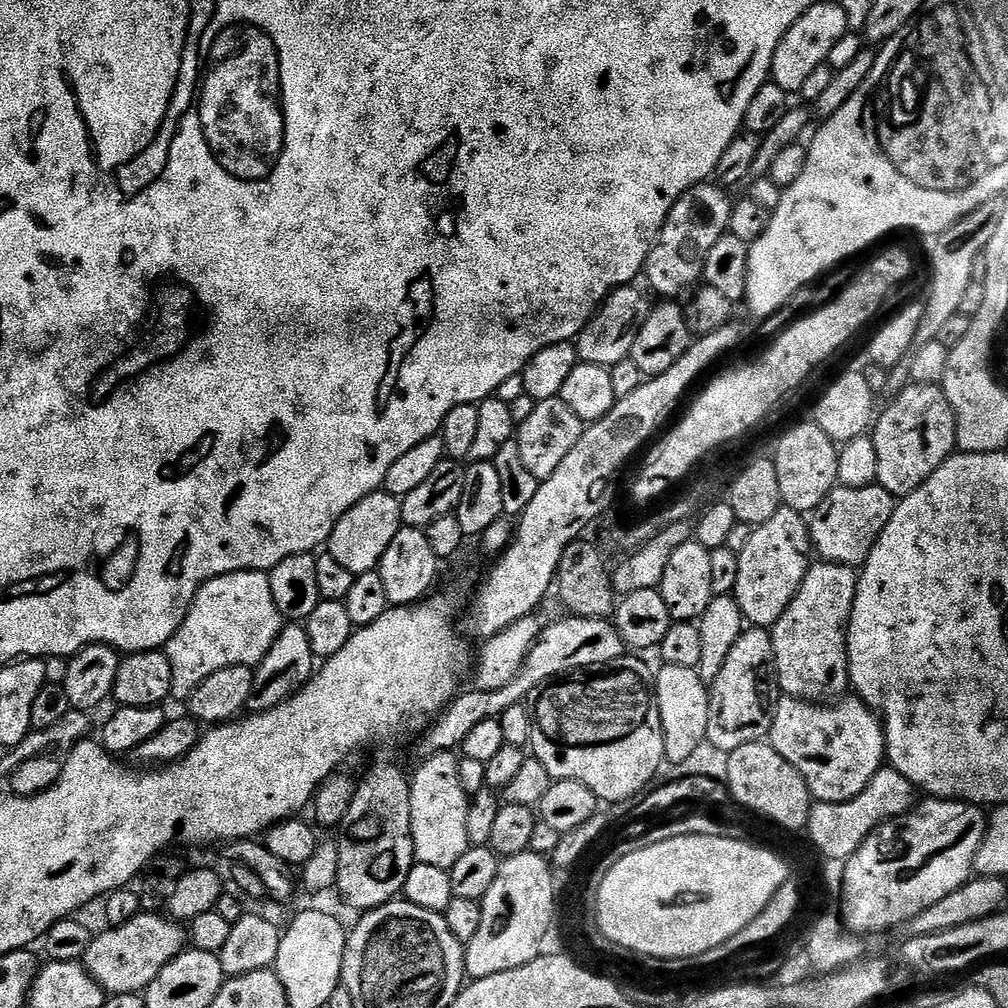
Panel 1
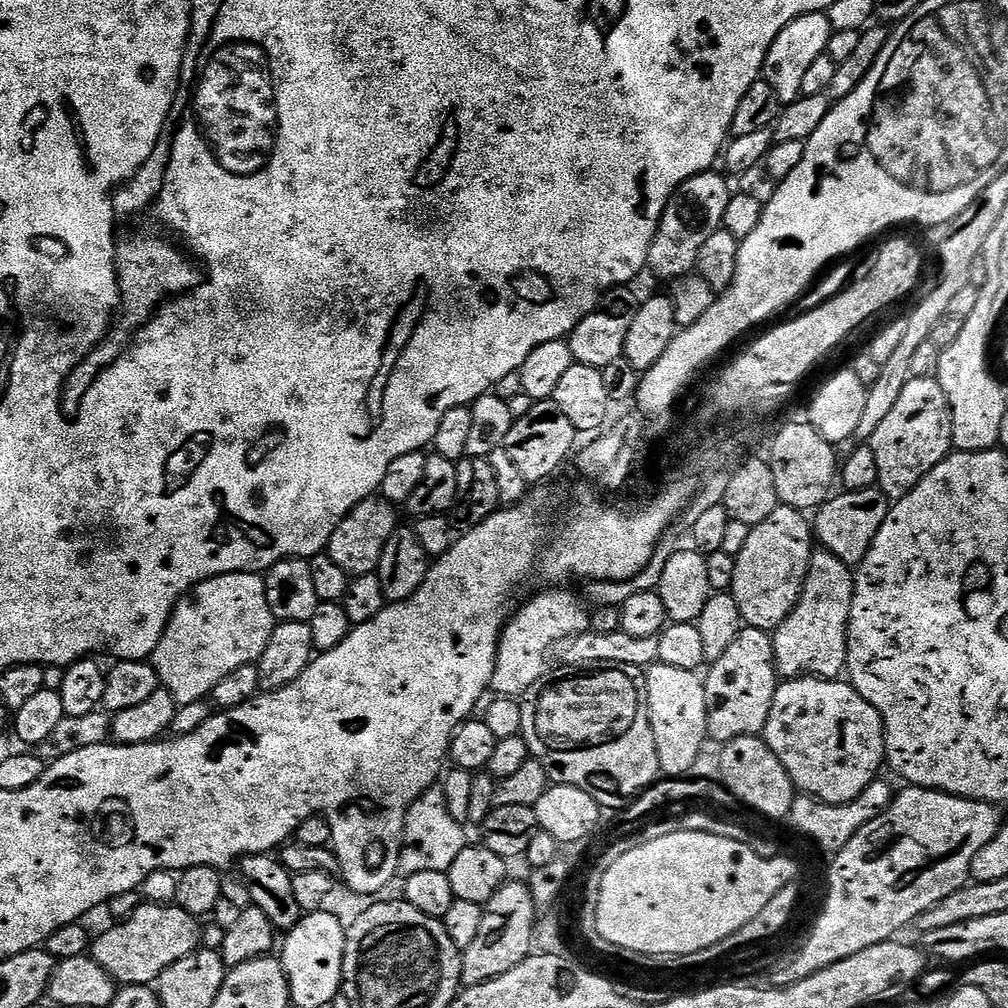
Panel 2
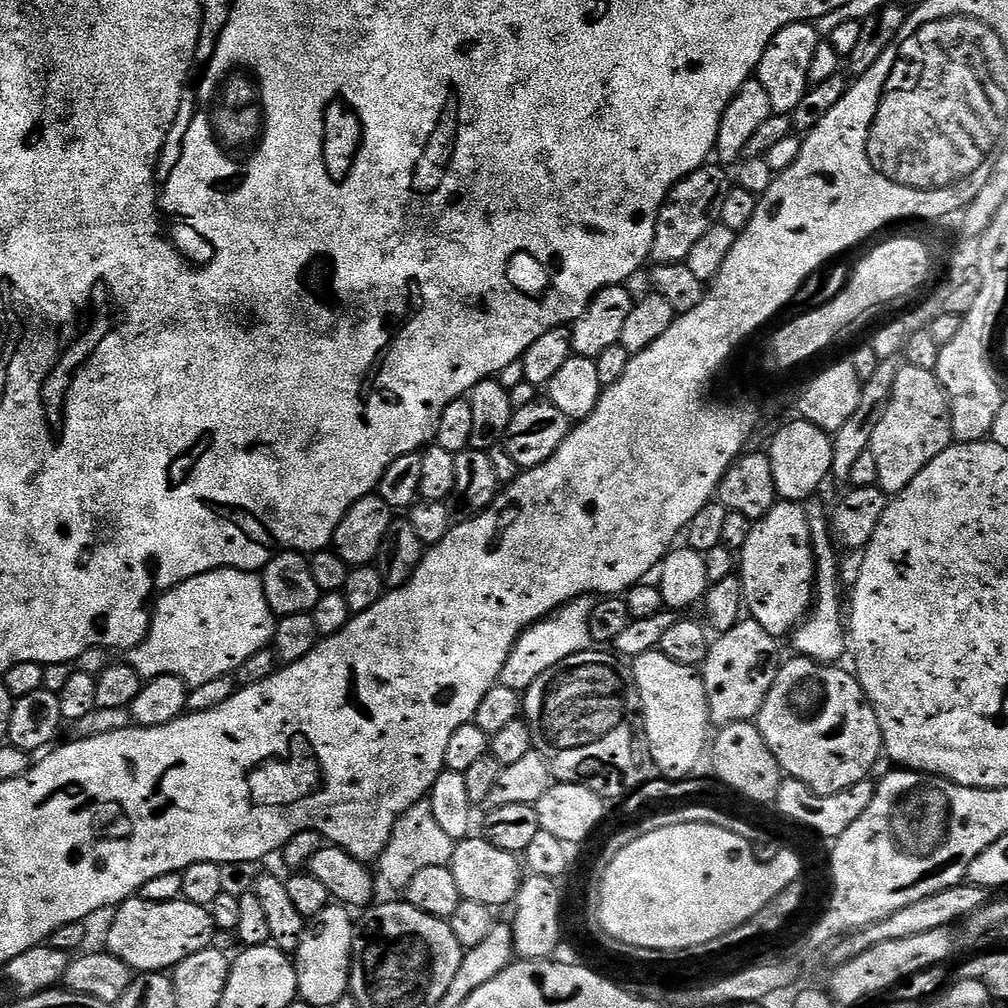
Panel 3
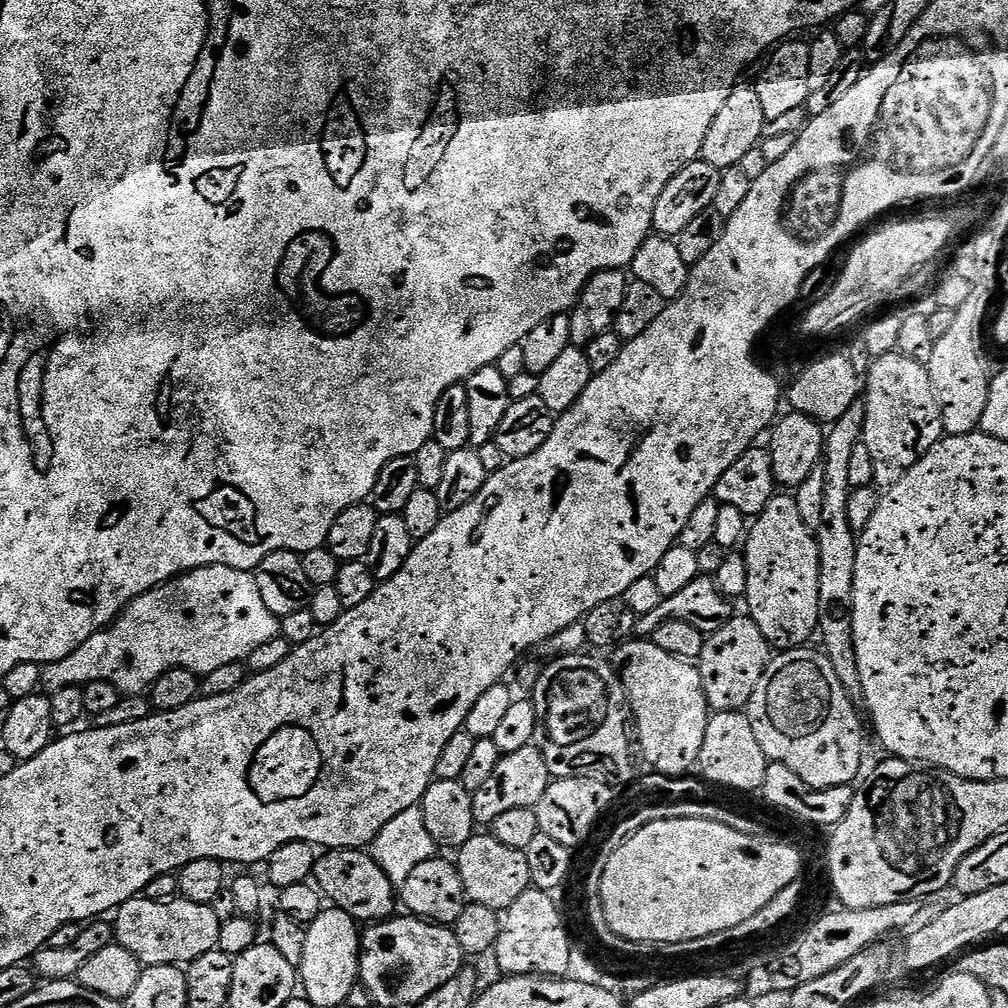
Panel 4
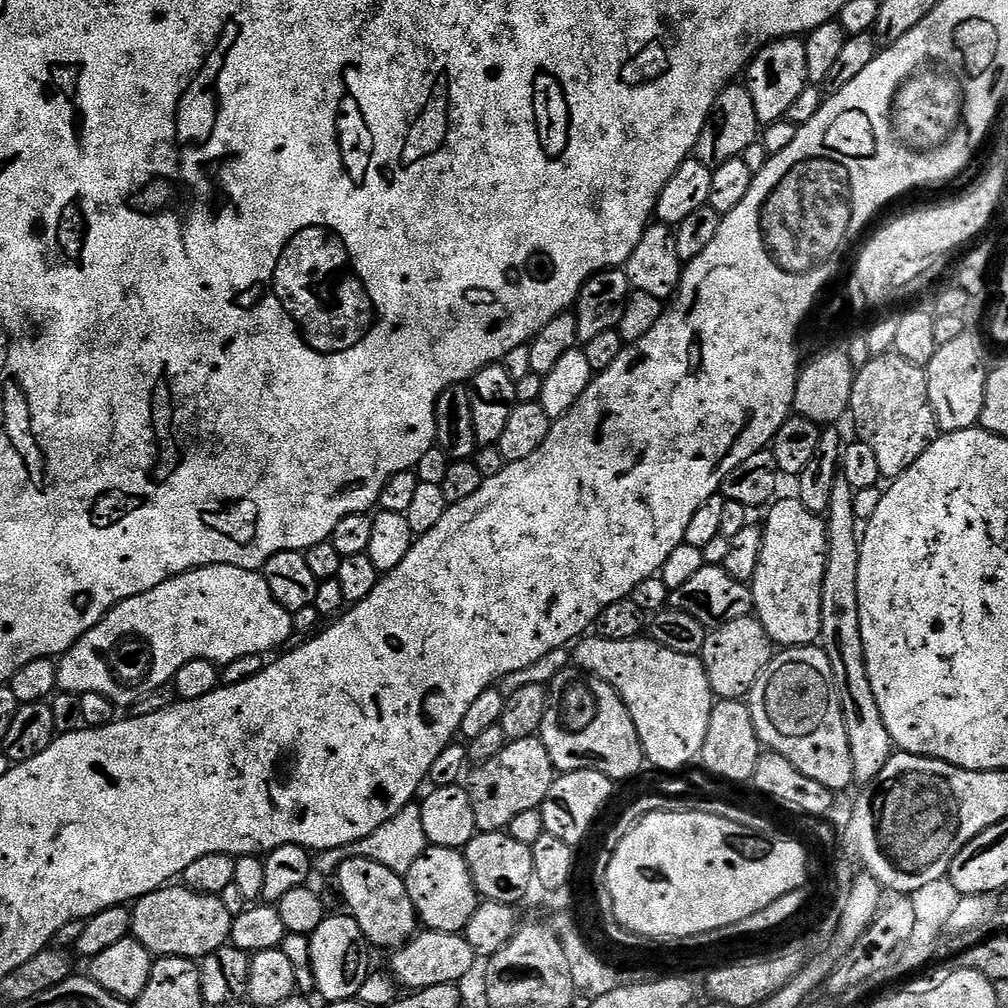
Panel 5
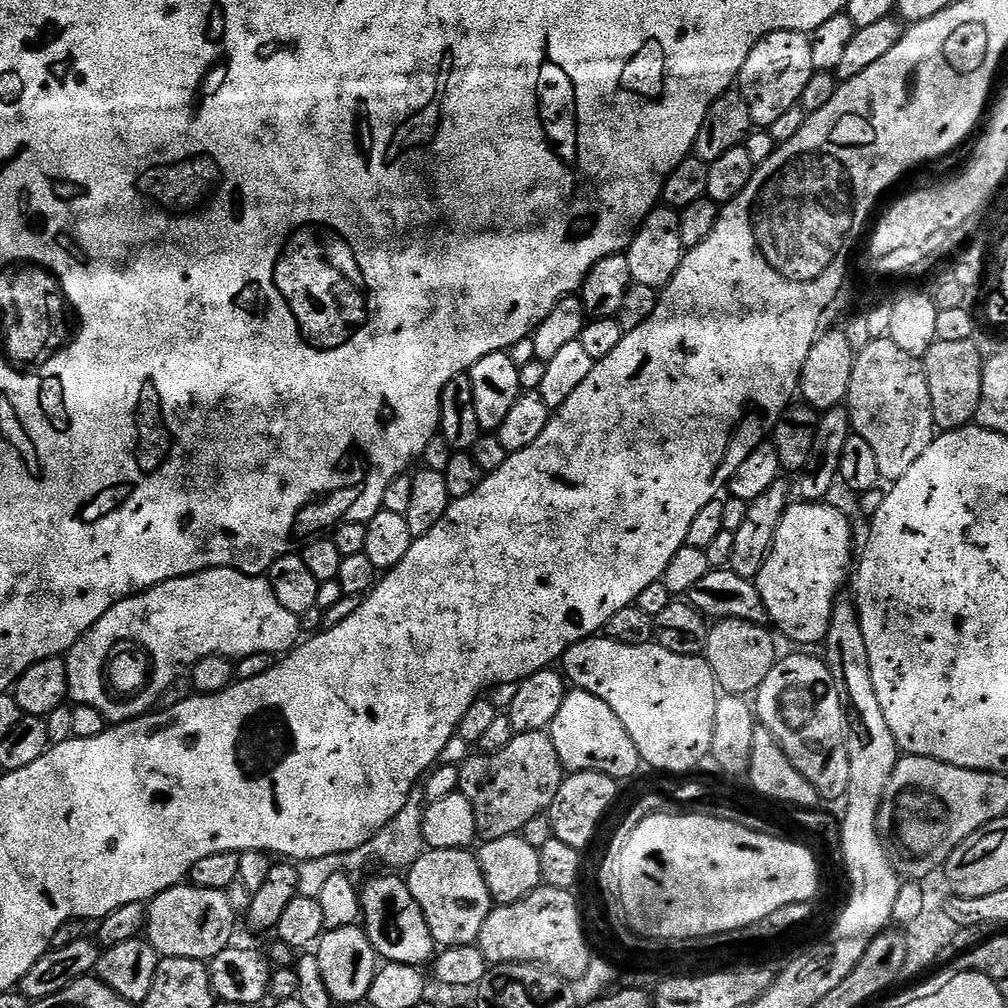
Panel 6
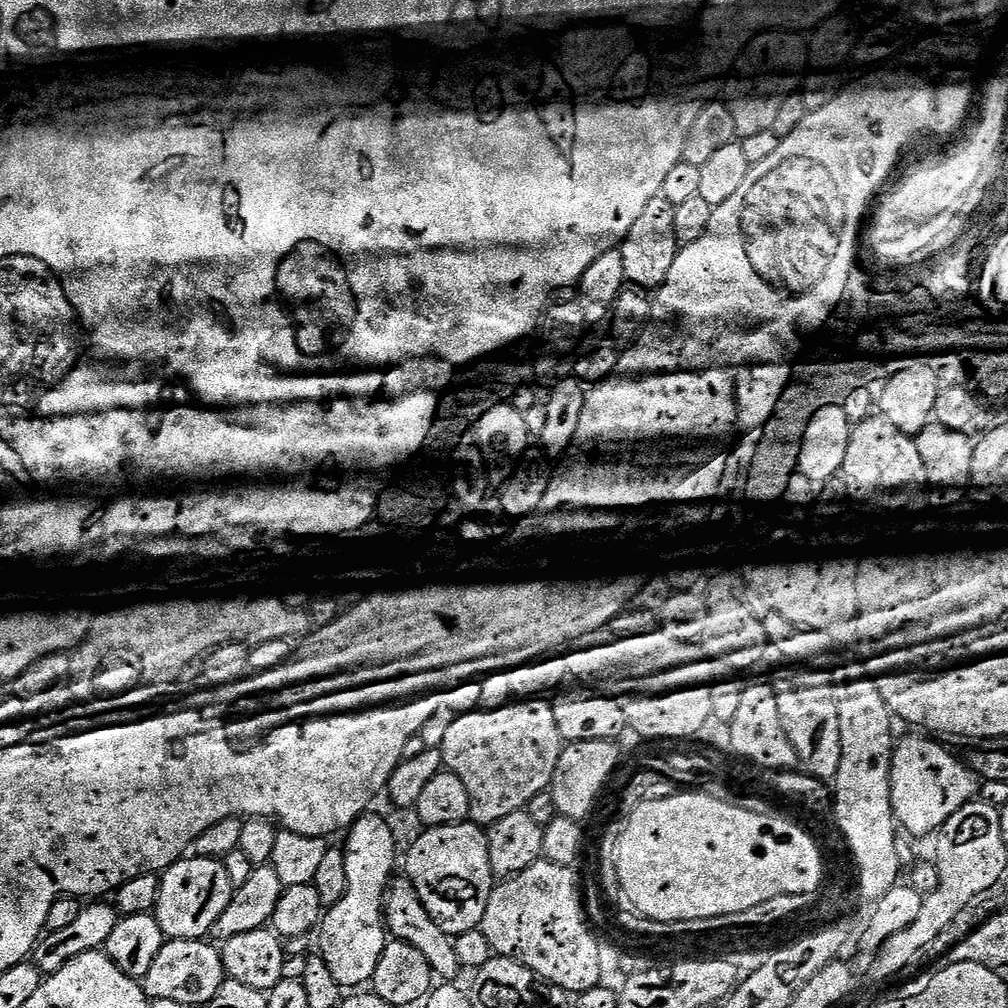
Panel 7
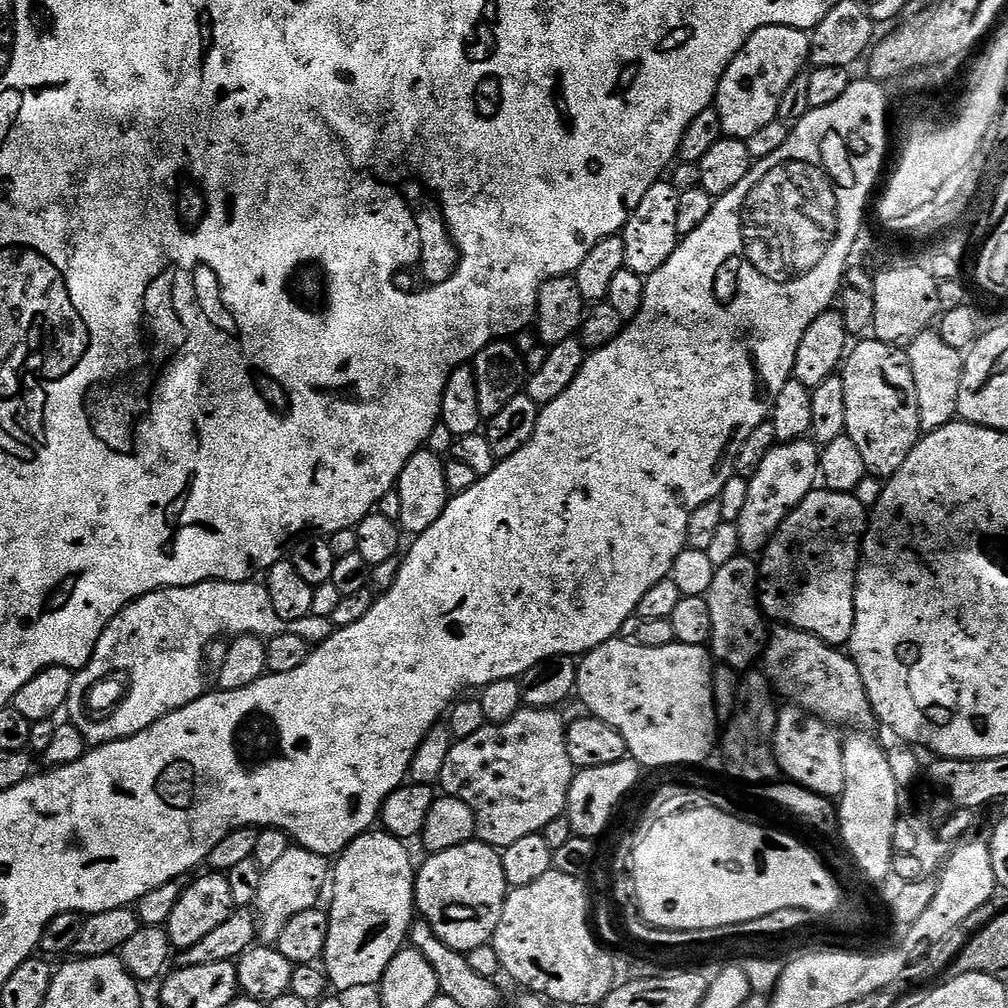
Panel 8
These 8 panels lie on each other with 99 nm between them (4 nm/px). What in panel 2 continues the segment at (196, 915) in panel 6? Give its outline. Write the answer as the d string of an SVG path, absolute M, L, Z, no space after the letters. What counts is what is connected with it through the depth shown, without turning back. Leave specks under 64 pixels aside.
M144 904L121 924L108 928L90 944L90 955L110 974L117 985L155 985L167 968L201 947L202 924L197 917L179 906Z

